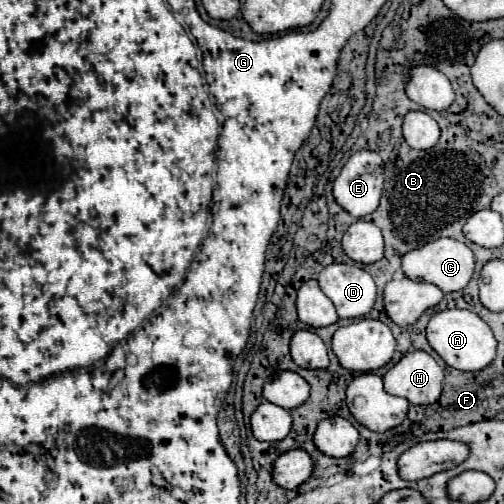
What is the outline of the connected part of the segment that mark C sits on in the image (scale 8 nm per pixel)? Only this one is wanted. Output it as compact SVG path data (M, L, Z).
M441 238L435 242L429 242L417 250L411 250L403 256L403 272L411 280L425 280L431 284L437 284L443 292L455 292L463 290L475 270L475 256L471 248L459 240L453 238Z

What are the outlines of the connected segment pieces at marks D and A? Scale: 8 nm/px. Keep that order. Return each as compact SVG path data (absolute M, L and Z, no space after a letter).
M331 264L321 270L319 286L335 304L339 318L351 320L373 310L377 286L373 278L355 264Z
M443 310L437 312L429 324L427 324L427 340L431 348L445 360L447 366L453 366L457 370L477 372L489 366L497 354L497 340L491 332L491 328L469 310Z

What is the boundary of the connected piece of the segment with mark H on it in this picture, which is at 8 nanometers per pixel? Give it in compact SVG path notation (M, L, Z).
M413 350L407 352L385 376L385 390L393 396L403 396L407 398L411 404L419 406L419 404L433 404L439 400L441 396L441 388L443 388L443 368L435 362L433 356L429 356L423 350Z

